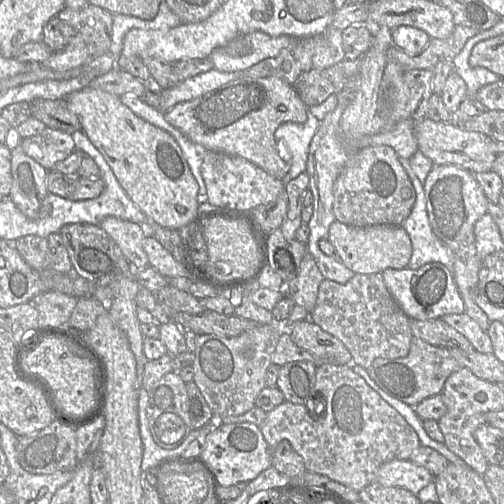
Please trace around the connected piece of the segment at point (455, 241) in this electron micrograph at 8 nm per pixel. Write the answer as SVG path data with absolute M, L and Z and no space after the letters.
M434 164L424 183L424 194L429 224L433 233L454 254L453 276L465 304L465 313L488 331L491 321L475 302L475 290L479 282L482 260L476 249L474 225L488 213L489 200L474 174L455 165Z

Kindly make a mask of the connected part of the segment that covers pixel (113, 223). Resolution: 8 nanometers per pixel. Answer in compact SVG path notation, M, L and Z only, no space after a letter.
M110 216L103 219L99 226L113 239L135 271L149 266L143 249L145 234L139 224Z

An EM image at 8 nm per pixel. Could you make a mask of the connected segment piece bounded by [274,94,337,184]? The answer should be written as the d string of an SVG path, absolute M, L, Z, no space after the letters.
M332 94L322 104L308 107L305 123L286 122L275 130L274 138L278 153L284 161L290 163L288 173L282 179L284 184L306 171L311 140L320 122L336 105L336 94Z

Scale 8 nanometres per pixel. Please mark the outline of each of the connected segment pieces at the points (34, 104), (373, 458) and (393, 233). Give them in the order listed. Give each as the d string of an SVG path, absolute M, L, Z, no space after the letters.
M38 98L33 100L30 105L31 116L49 128L68 134L81 130L79 118L69 110L65 98L54 100Z
M325 363L317 366L315 387L317 392L321 394L317 395L317 398L322 398L321 403L324 407L324 409L321 410L320 413L318 413L318 415L321 416L321 419L314 419L313 417L311 417L307 411L307 406L303 404L294 404L285 400L282 404L267 412L265 420L259 426L259 429L270 449L274 449L282 440L287 440L291 444L295 452L302 457L306 471L324 475L335 482L338 482L348 488L359 492L374 481L378 469L383 464L392 460L409 460L414 451L421 446L418 435L416 434L414 429L406 422L406 420L383 398L381 398L379 394L374 391L361 376L353 372L353 370L349 366L339 365L336 363Z
M335 220L329 228L329 241L343 264L355 274L382 273L385 269L404 269L412 255L412 244L402 226L374 225L356 227Z

